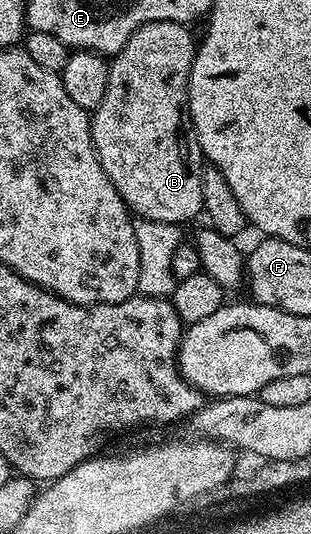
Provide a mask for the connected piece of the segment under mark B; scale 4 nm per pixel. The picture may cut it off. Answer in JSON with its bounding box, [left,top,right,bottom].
[89,20,203,226]

